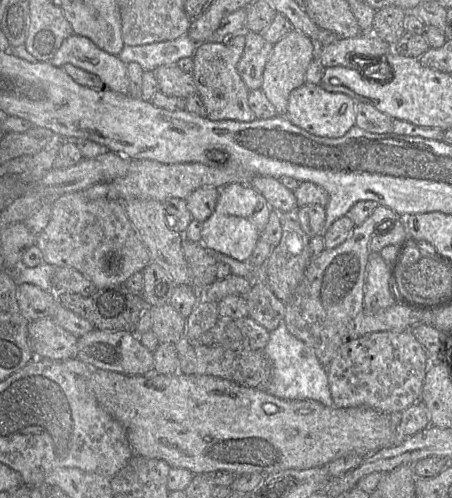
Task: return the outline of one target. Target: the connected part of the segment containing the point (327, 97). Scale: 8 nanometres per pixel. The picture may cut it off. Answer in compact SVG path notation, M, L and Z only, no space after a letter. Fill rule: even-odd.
M304 83L288 99L286 118L294 125L319 137L340 138L355 125L356 101L344 93L328 92L319 84Z

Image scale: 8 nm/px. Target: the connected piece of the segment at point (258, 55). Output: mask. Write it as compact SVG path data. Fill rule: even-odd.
M244 31L245 47L237 72L249 90L261 89L265 65L273 49L261 33Z

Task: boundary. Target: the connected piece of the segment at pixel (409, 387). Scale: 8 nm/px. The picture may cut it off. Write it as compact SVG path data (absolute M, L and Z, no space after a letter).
M410 330L374 332L344 342L327 368L334 407L368 406L399 413L420 400L427 353Z

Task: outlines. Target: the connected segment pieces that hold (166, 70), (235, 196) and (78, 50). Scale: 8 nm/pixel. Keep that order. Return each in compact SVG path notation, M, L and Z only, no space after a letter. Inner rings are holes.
M176 64L160 66L152 72L158 89L167 96L187 98L196 92L192 73L182 71Z
M228 184L219 189L215 209L203 222L201 243L208 251L246 262L264 231L271 210L266 199L250 185Z
M76 34L69 36L50 62L56 67L72 64L97 75L103 81L105 89L129 94L127 65L118 55L100 49L85 36Z

